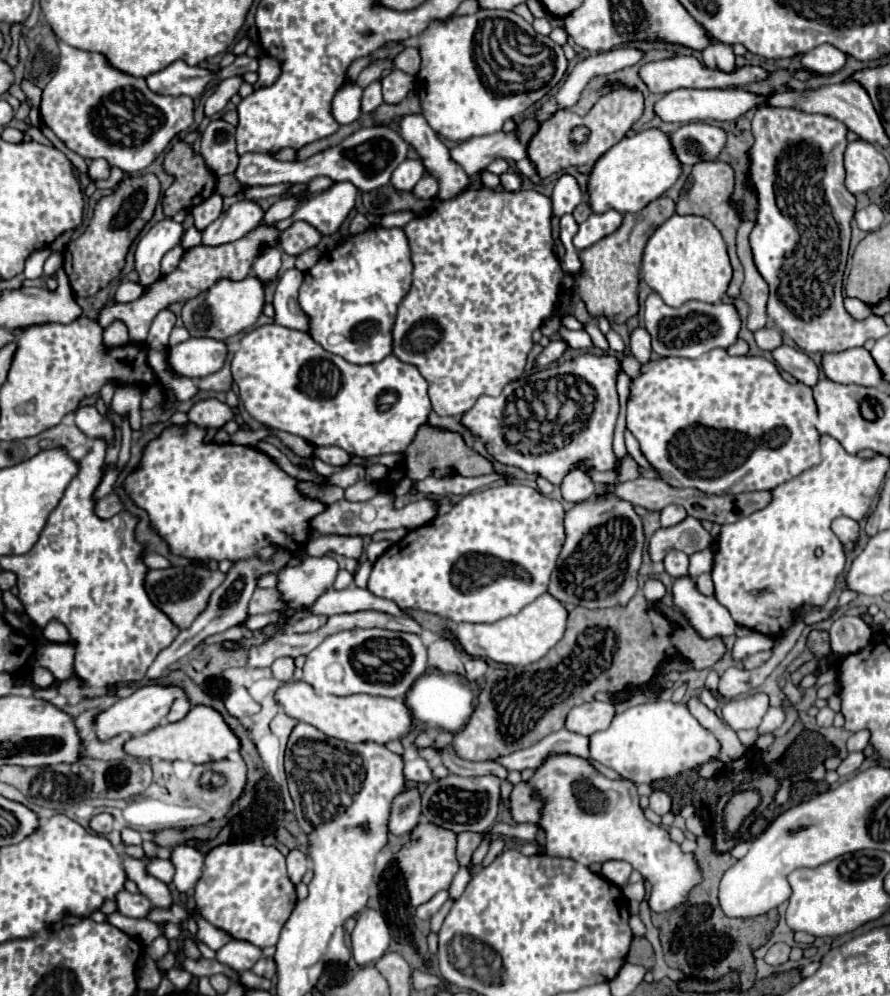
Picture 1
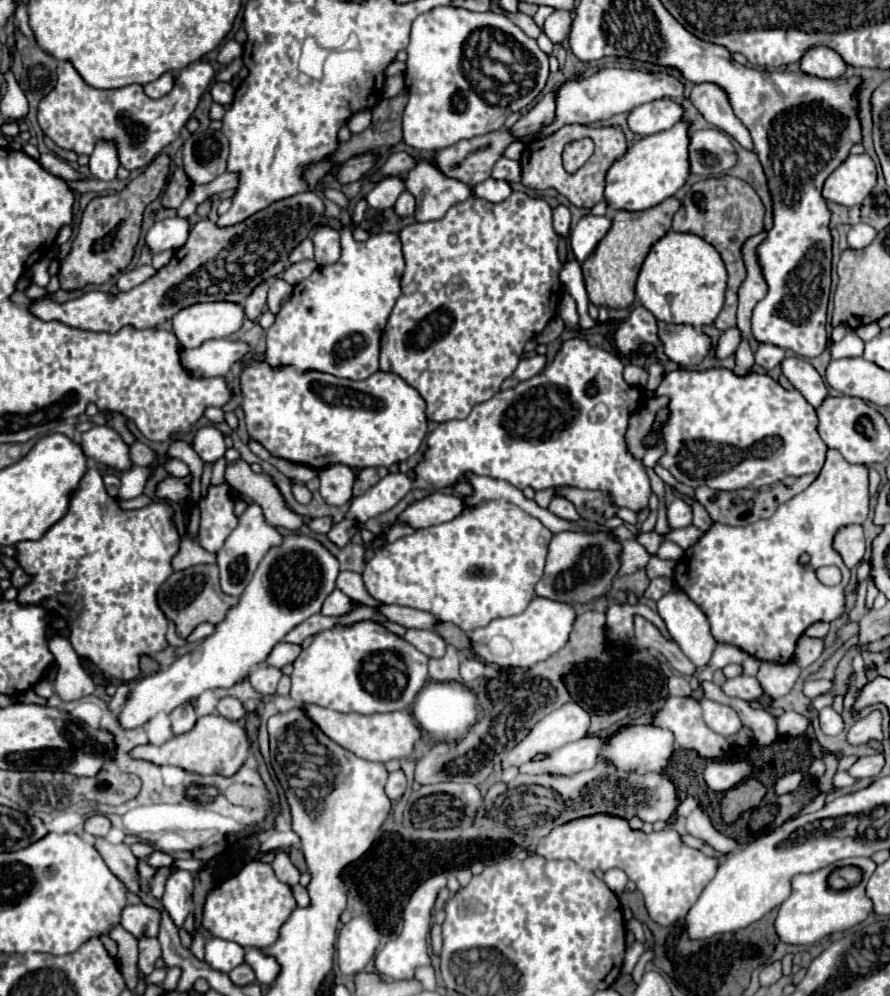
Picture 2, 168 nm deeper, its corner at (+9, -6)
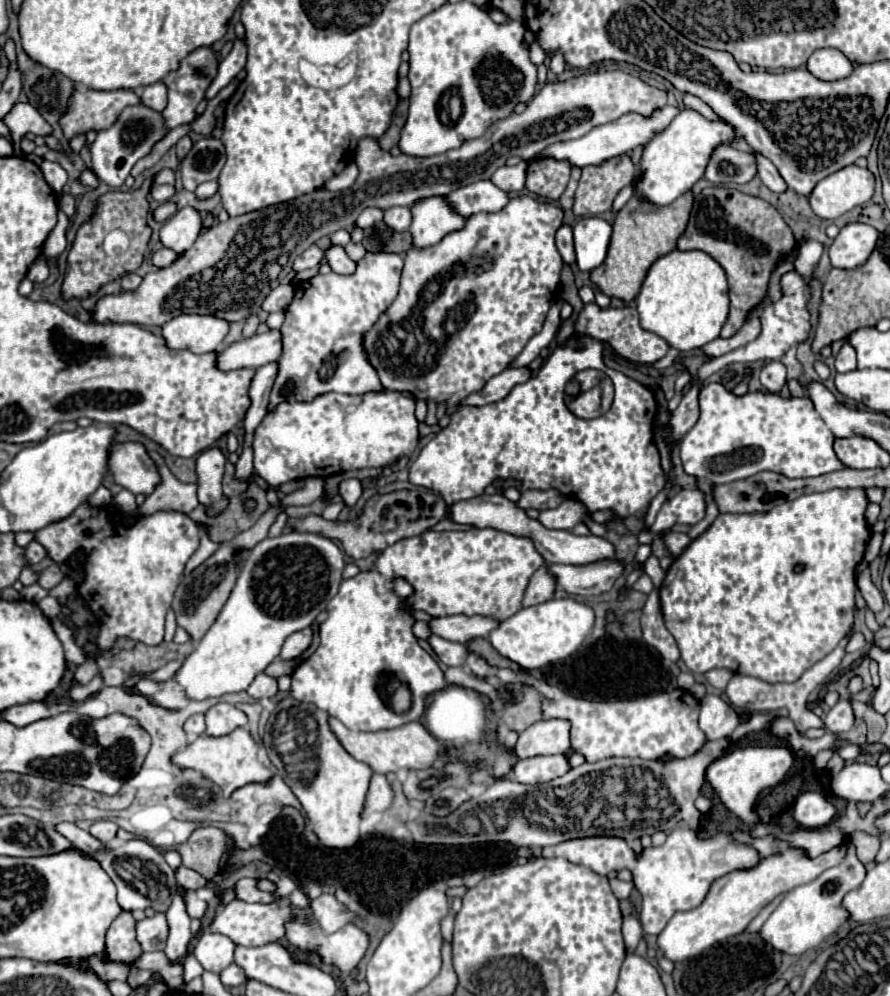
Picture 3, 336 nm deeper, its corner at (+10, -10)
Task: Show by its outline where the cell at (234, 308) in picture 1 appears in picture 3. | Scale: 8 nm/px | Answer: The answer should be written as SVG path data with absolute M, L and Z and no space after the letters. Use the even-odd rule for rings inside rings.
M180 314L162 326L162 336L170 348L184 348L194 354L218 350L228 334L230 322L214 316Z

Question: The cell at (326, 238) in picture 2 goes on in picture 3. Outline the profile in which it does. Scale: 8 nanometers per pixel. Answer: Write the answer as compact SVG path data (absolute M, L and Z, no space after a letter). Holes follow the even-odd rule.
M330 244L330 248L324 252L324 256L326 256L328 266L330 266L336 274L352 274L352 272L354 272L356 262L348 258L348 254L344 252L342 246Z

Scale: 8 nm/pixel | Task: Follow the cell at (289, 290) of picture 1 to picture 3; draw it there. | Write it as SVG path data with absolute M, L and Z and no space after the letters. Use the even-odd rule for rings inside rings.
M280 284L266 296L266 300L262 302L262 310L266 312L286 310L286 306L292 302L292 296L294 296L294 288L290 284Z

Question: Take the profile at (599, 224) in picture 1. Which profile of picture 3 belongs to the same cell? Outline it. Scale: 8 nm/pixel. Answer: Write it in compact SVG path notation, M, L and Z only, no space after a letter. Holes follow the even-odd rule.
M580 218L574 226L574 248L576 248L576 264L580 270L594 270L604 262L608 242L610 242L612 226L598 218Z

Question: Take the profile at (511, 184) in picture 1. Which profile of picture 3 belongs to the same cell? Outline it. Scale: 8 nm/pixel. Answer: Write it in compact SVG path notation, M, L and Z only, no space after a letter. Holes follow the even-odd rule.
M490 180L474 182L464 188L454 190L454 194L448 194L448 202L464 216L478 212L500 212L508 204L508 194L494 186Z

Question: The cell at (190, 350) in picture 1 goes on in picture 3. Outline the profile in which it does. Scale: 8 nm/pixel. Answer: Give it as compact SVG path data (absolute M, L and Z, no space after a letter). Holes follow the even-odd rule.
M268 330L264 334L256 334L252 338L244 338L240 342L228 344L216 352L216 366L218 370L240 370L250 368L256 370L258 366L270 364L278 360L282 352L282 342L278 330Z

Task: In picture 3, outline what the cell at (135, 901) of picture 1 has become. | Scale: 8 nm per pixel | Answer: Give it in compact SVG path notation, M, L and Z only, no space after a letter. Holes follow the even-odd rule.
M156 912L152 918L144 918L136 922L136 938L144 952L164 950L168 938L168 924L162 912Z

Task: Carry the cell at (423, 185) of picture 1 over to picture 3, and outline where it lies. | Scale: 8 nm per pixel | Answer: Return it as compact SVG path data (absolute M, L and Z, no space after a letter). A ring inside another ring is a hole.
M392 206L388 210L384 210L384 222L398 230L398 232L404 232L410 228L410 208L408 206Z

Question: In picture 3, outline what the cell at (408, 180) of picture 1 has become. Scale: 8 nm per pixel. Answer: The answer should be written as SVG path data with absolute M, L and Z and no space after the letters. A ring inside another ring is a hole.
M366 208L366 210L358 216L356 226L360 226L360 228L368 228L368 226L372 226L374 222L382 220L382 216L384 216L384 212L382 212L380 208Z

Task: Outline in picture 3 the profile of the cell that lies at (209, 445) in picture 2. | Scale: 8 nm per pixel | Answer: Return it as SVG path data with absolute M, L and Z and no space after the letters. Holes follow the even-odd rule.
M212 446L198 454L196 460L198 500L212 512L222 510L228 502L222 494L222 474L224 474L224 454L220 452L220 448Z

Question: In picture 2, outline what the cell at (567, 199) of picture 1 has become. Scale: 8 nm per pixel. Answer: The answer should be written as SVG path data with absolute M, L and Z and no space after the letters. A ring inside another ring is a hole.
M557 206L553 210L553 228L559 236L567 238L569 230L571 230L571 212L567 206Z

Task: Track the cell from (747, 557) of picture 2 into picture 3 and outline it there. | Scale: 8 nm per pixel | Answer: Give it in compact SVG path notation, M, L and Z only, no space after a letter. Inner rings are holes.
M828 490L820 494L806 494L792 502L784 502L782 506L776 506L774 510L770 510L770 514L720 514L702 536L692 540L690 546L672 562L660 588L660 602L666 628L676 638L682 660L690 668L690 672L704 674L714 668L728 668L732 672L756 676L766 682L794 682L802 676L804 670L808 670L814 662L818 662L830 650L834 650L838 642L848 636L854 620L854 588L856 588L854 568L862 560L864 548L870 540L868 524L864 520L866 506L868 506L866 490ZM796 564L802 564L804 572L796 574L794 572Z

